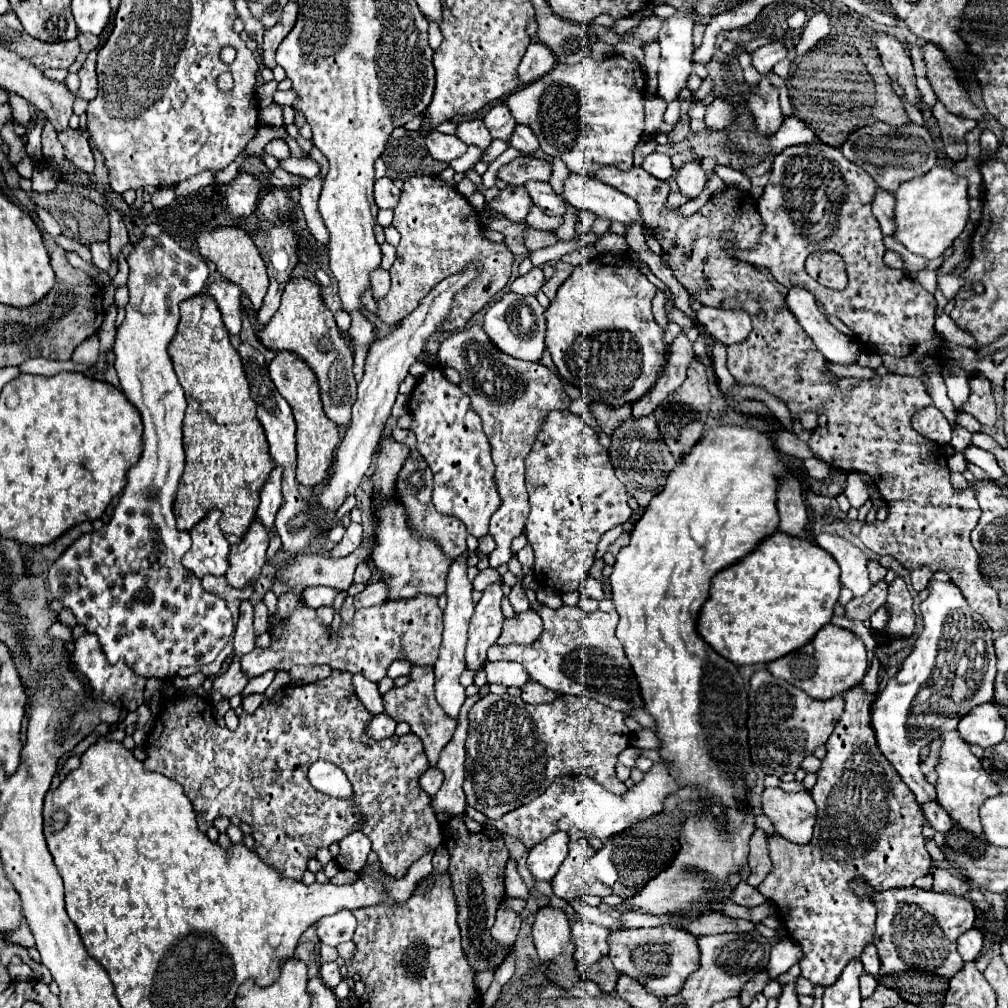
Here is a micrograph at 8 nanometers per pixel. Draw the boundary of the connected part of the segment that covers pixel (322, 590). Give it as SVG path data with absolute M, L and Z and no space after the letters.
M312 586L312 588L304 588L302 598L304 604L310 608L318 608L318 606L332 606L336 592L340 594L340 590L336 588L328 588L328 586Z

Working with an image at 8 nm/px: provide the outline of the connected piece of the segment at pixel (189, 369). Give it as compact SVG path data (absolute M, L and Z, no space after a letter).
M198 294L180 304L180 324L178 332L172 340L168 352L172 354L174 370L178 372L178 380L186 392L188 408L184 418L184 450L186 450L186 470L178 486L176 500L176 520L180 530L192 530L212 508L222 512L220 528L224 534L244 536L248 532L254 516L256 504L260 504L260 488L264 488L264 480L268 480L268 472L272 472L274 462L268 452L268 442L264 436L264 428L256 420L256 402L250 398L250 386L246 380L246 372L242 368L240 354L230 344L230 334L224 328L220 310L216 302L206 294Z

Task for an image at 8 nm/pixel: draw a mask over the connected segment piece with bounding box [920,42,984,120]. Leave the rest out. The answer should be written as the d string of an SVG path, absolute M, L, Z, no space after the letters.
M930 42L922 44L920 50L922 50L924 64L926 64L926 78L934 90L934 94L938 96L938 100L946 106L946 110L952 114L962 114L962 118L980 120L984 116L984 112L978 110L970 102L968 92L958 84L956 72L948 64L942 50L932 46Z

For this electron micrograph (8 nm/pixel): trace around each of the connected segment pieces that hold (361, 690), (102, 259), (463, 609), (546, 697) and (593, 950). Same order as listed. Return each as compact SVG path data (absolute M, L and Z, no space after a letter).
M354 674L352 684L354 684L354 690L358 692L358 698L362 700L362 704L368 706L370 714L382 712L382 696L380 696L380 692L378 692L374 682L364 678L362 674Z
M94 242L90 244L90 252L92 252L92 260L100 270L108 270L110 268L110 250L106 242Z
M468 550L464 554L460 554L460 558L456 558L450 564L448 570L448 580L446 580L446 598L448 598L448 606L444 610L444 640L440 646L440 654L438 660L434 664L436 670L436 700L438 704L444 708L444 712L448 716L458 716L464 700L466 700L466 688L458 682L460 674L464 672L466 664L464 664L464 648L466 648L466 632L468 632L468 624L470 624L470 616L474 612L474 602L472 602L472 580L468 578Z
M528 682L522 688L522 700L528 704L544 704L544 702L552 702L556 698L558 698L558 692L552 692L538 682Z
M578 918L572 926L572 940L576 942L576 958L580 972L586 972L596 960L600 960L608 952L608 928L588 922L586 918Z

